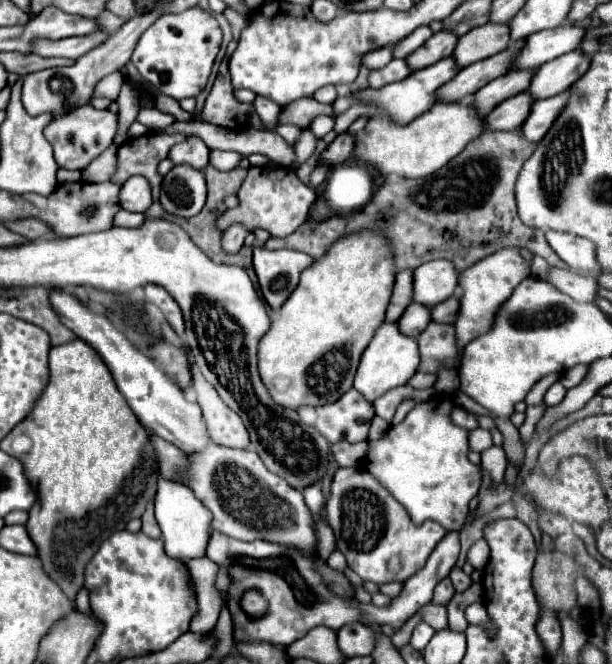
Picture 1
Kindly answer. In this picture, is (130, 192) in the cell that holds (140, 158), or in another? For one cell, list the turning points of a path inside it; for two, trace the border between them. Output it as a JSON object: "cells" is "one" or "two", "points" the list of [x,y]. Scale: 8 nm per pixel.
{"cells":"two","points":[[121,185],[132,176],[143,176],[150,183],[153,202]]}

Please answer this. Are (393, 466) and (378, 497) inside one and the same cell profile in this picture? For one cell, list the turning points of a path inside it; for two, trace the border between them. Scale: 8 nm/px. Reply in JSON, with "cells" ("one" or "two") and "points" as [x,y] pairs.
{"cells":"two","points":[[362,466],[363,471],[371,474],[406,509],[411,523],[422,525],[424,522],[431,520],[438,522],[447,532]]}

